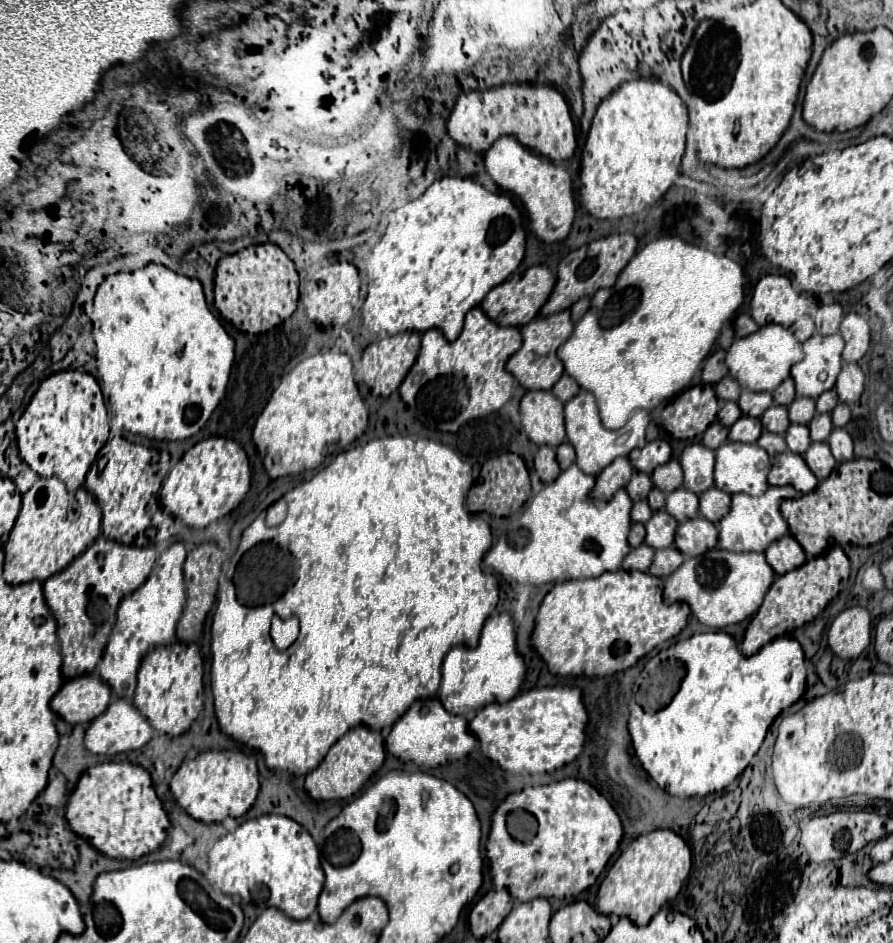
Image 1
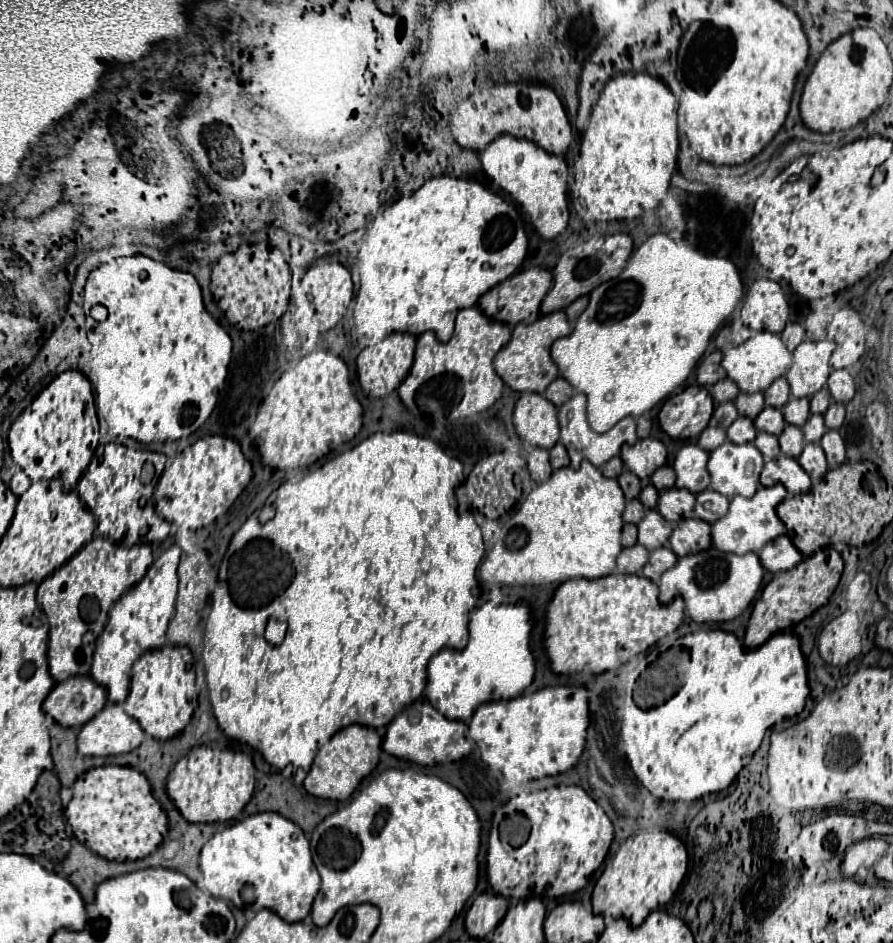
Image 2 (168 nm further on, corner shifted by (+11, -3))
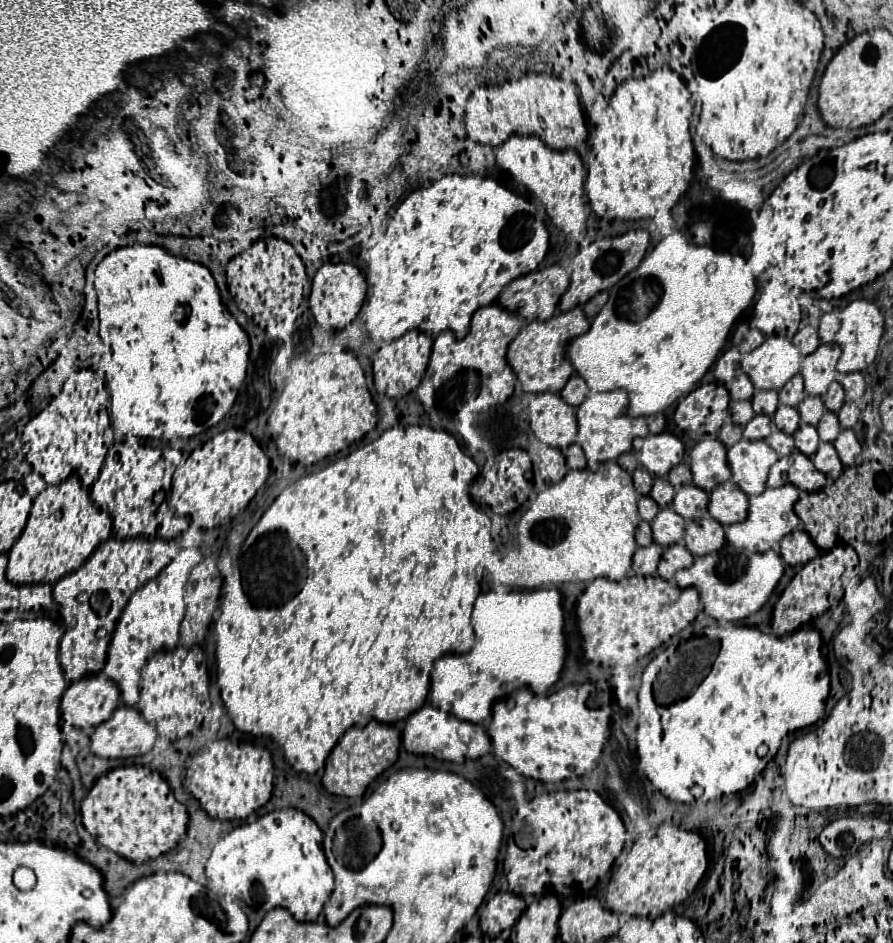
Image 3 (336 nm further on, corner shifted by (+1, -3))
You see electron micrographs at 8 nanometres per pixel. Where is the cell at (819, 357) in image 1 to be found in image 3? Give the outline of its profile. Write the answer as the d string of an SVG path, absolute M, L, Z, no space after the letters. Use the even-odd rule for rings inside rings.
M820 344L816 352L808 354L802 362L802 376L806 394L824 396L836 376L836 362L842 354L838 344Z

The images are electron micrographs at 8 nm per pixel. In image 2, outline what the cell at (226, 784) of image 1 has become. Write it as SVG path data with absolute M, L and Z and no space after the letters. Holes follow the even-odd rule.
M208 746L192 748L168 776L168 794L188 822L224 822L242 812L254 794L254 764L248 754Z

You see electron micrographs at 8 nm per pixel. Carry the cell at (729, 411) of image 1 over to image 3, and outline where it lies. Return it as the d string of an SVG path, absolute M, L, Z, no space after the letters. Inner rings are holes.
M734 402L730 406L730 420L738 426L746 426L746 422L750 422L750 418L754 418L754 412L752 412L752 406L750 402Z

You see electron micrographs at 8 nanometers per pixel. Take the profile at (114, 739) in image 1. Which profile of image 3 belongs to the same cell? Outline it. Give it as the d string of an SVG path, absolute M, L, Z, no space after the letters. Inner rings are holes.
M120 706L114 710L112 718L102 722L92 734L92 752L100 758L130 758L146 754L156 742L156 730L142 718L142 714L132 706Z

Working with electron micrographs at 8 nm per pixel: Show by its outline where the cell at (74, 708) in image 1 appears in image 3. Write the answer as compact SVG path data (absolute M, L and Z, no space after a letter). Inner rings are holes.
M104 674L86 676L74 682L60 700L60 712L66 722L78 728L102 724L118 706L120 690Z

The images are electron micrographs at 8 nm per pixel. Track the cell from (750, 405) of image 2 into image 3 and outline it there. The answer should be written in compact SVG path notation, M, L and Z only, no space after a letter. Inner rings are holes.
M756 390L754 398L750 398L754 414L772 416L778 408L778 390Z

